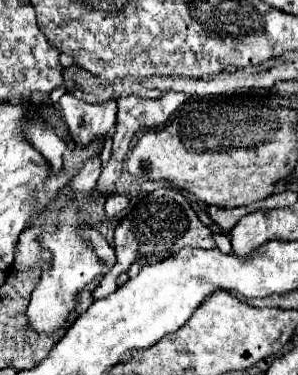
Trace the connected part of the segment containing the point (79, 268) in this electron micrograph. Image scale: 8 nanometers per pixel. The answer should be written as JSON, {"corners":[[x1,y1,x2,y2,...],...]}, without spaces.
{"corners":[[67,203,65,209,59,211,59,229,57,233,45,233,41,235,41,243,45,249,51,251,53,255,53,265,51,267,43,267,41,273,41,283,35,287,33,295,31,295,31,303,27,309,27,317,29,323,35,331,41,333,53,333,59,331,61,327,65,327,69,313,75,309,75,297,77,293,97,275,103,273,103,265,101,259,95,255,95,251,91,249,91,245,79,237,79,217,77,217,77,207,73,203]]}

